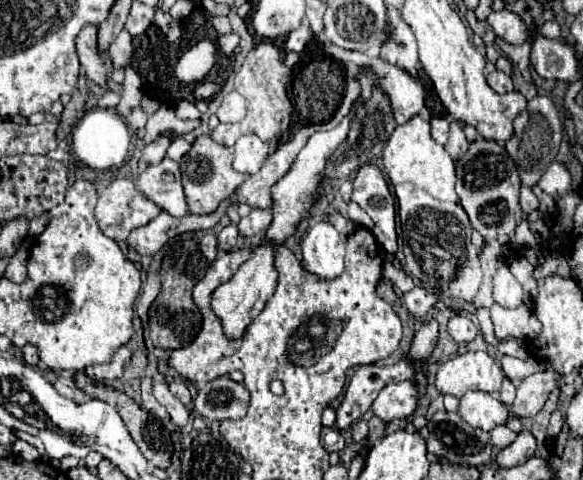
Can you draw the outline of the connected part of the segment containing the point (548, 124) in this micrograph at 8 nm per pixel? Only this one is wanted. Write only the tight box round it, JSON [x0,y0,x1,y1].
[506,96,562,188]

